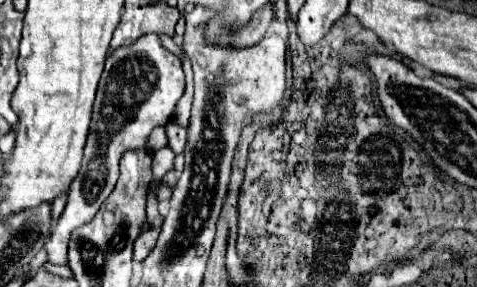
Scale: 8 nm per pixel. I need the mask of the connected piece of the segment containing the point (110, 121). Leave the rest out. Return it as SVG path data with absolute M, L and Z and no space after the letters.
M145 34L133 44L121 46L107 56L93 104L81 170L69 186L67 206L53 226L51 238L45 244L49 262L63 264L67 260L67 240L73 228L93 218L97 208L111 194L119 176L119 160L123 152L147 148L151 130L157 124L167 124L171 120L175 104L183 96L183 90L185 74L181 70L181 62L175 54L167 52L161 46L157 34Z

